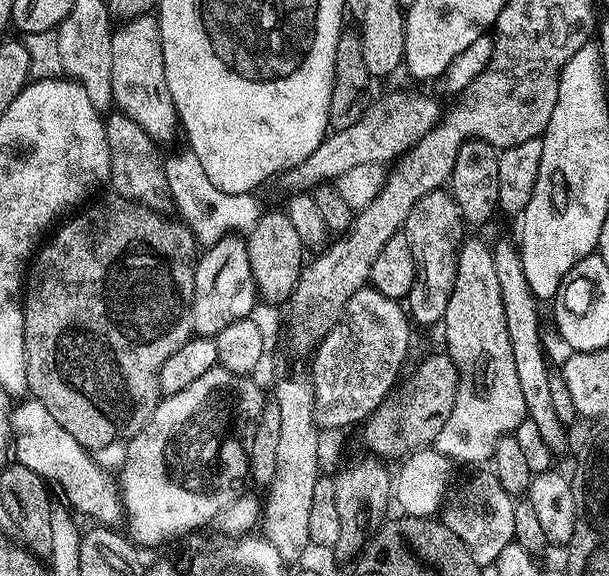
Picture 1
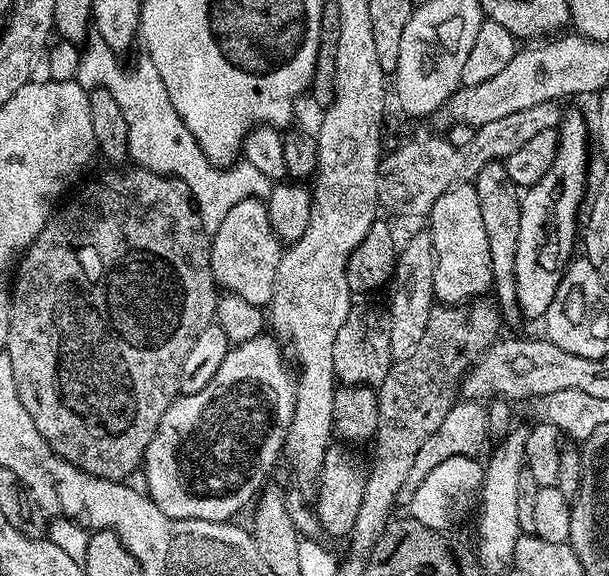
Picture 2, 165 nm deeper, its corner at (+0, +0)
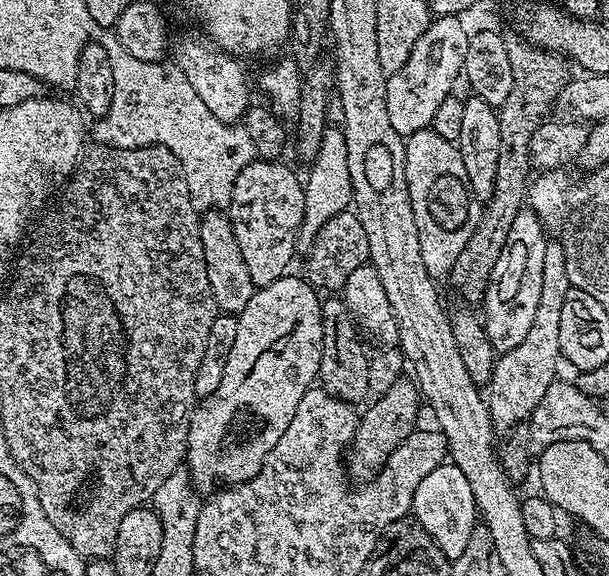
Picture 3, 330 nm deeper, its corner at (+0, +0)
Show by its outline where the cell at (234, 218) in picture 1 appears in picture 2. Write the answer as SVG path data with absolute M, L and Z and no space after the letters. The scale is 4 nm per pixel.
M92 38L87 41L87 44L88 49L81 54L80 65L77 66L76 73L74 73L76 83L81 84L86 90L104 88L110 94L114 94L118 106L122 106L122 118L126 118L128 154L131 163L142 168L149 168L150 171L163 176L177 176L179 180L186 182L192 199L196 201L196 208L200 211L202 226L208 233L214 233L218 230L218 226L222 226L222 218L226 218L226 214L230 214L230 210L234 206L238 206L238 202L251 196L267 201L273 190L274 182L270 178L266 178L266 174L262 174L262 170L257 170L254 165L247 162L236 162L231 166L211 164L206 158L206 154L202 154L202 146L198 146L194 134L190 134L190 130L186 130L186 122L182 122L182 118L178 118L178 110L174 110L174 102L170 102L170 94L166 94L162 74L158 74L158 66L154 66L152 60L141 58L133 68L127 68L120 61L123 59L117 52L110 50L110 46L106 46L106 42L102 42L99 38Z

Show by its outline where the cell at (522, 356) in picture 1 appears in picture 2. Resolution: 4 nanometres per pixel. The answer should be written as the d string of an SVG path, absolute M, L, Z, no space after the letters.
M499 160L482 166L482 170L478 170L474 183L478 194L478 206L482 209L486 242L490 246L494 299L499 307L503 323L516 324L522 320L522 313L516 301L516 279L514 278L514 260L518 258L518 226L522 222L520 213L522 196L515 182L510 178L510 174L506 174L506 166Z

